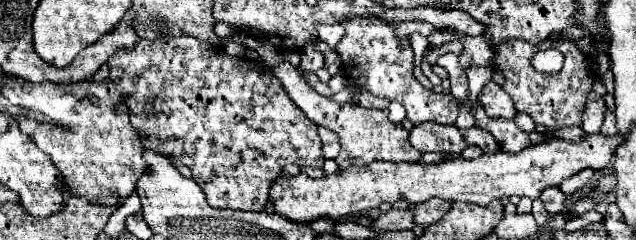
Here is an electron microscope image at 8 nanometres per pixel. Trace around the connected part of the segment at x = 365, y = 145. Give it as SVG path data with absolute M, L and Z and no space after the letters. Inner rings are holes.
M288 61L274 67L274 75L282 81L286 93L292 97L292 101L306 113L310 121L314 121L320 127L326 127L334 131L340 139L340 153L334 159L340 169L348 169L352 165L366 167L372 161L410 161L416 163L422 159L422 153L418 153L410 141L408 131L400 123L392 123L388 119L388 109L366 109L356 103L336 103L334 99L322 97L312 89L308 81L300 75L296 67L292 67Z

